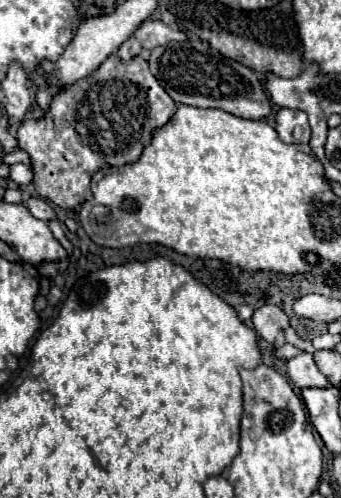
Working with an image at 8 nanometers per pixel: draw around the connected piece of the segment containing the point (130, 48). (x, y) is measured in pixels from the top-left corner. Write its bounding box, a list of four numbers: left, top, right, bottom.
[119,36,141,60]

